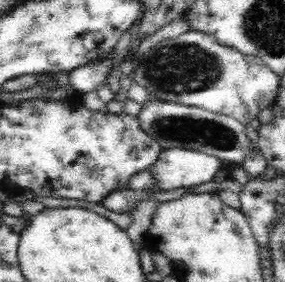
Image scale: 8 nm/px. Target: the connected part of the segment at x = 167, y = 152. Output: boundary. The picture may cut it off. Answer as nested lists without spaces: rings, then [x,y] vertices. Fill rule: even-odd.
[[[162,149],[153,172],[159,178],[157,191],[192,187],[214,181],[223,170],[222,159],[192,149]]]

